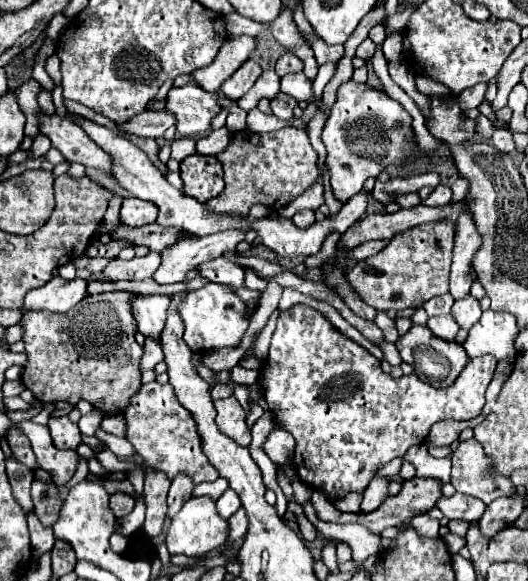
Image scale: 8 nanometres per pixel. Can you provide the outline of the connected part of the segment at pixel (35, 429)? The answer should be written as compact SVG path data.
M30 420L18 422L16 426L18 426L20 432L24 432L28 436L40 468L50 472L54 476L52 480L58 486L64 486L74 476L74 470L76 470L76 464L78 464L78 454L74 450L54 448L46 426L40 426L40 424L30 422Z

